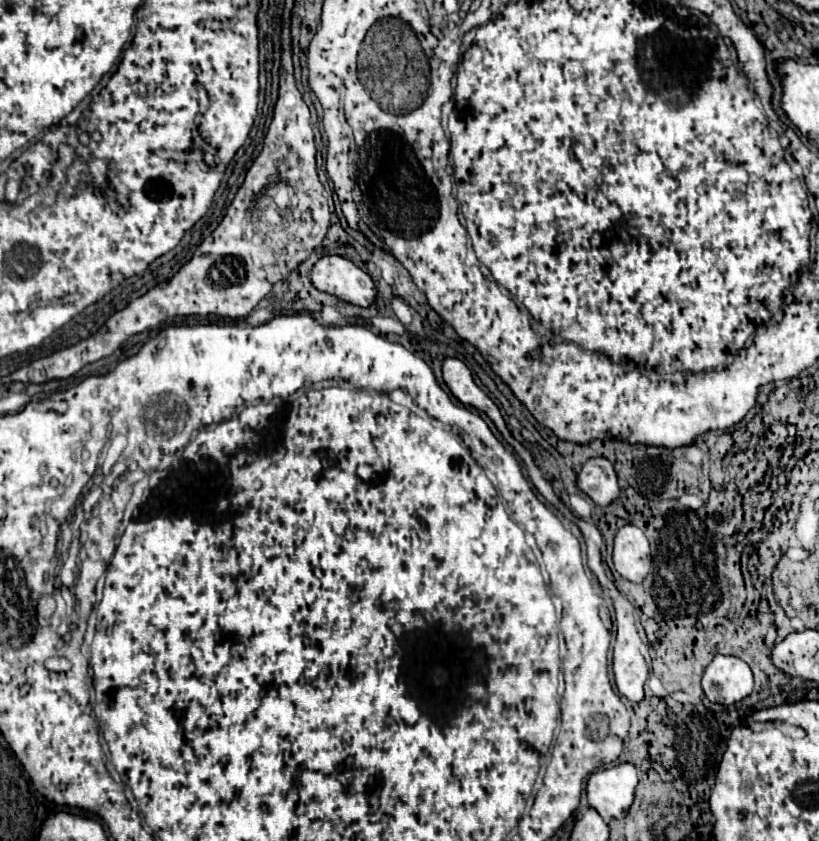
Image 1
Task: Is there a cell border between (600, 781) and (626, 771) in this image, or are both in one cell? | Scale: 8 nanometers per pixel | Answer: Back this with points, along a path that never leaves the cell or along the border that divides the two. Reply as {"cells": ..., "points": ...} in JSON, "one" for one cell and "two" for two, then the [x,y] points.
{"cells":"one","points":[[614,780]]}

